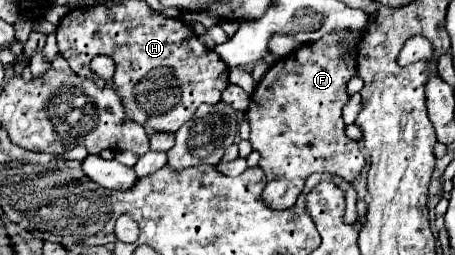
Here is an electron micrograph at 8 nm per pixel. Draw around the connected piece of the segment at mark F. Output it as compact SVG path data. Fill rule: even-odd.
M369 19L369 23L365 25L365 29L361 29L361 31L331 31L329 35L325 35L325 37L313 41L313 43L301 45L295 53L291 53L291 55L279 59L277 63L273 63L273 67L271 67L271 69L265 73L265 77L257 83L255 93L253 93L253 97L251 97L251 103L249 103L249 109L247 109L247 117L249 117L249 125L251 125L251 137L249 137L249 141L251 141L251 145L253 145L253 149L261 153L259 165L261 165L261 169L263 169L265 175L267 175L267 187L265 187L265 191L263 191L263 199L267 201L267 205L269 205L271 209L287 209L287 207L295 205L299 193L303 191L305 179L307 179L311 173L333 173L333 175L337 175L337 177L341 177L341 179L345 179L345 181L353 181L353 179L361 173L361 169L365 167L365 157L363 157L359 145L345 135L345 123L343 123L341 111L343 111L343 107L347 105L347 101L351 99L351 95L347 93L347 81L349 81L351 77L355 77L355 73L357 73L357 47L359 47L361 37L365 35L367 27L373 25L373 23L375 23L375 21Z

